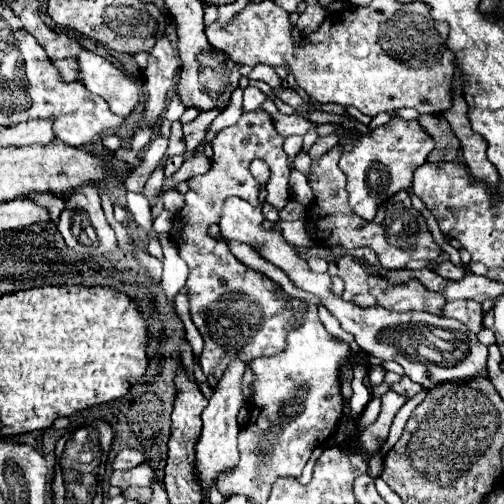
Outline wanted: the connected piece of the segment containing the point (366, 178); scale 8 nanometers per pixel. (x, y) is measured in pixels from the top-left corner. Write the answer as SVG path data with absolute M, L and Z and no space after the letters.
M392 118L392 122L374 128L370 134L362 134L358 140L348 140L342 134L340 142L344 144L340 170L348 178L346 190L350 194L350 206L366 220L374 218L374 210L380 202L410 186L414 170L426 162L426 156L434 148L434 140L420 128L418 120L406 122L402 118Z

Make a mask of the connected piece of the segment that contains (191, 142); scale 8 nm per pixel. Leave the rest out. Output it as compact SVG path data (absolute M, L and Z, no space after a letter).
M214 108L211 111L202 112L192 122L182 125L186 151L192 152L196 150L197 146L205 138L207 128L211 125L218 114L220 114L220 110Z

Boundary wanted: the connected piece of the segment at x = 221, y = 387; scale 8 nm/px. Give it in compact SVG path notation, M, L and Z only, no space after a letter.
M236 358L228 364L228 368L224 370L222 378L218 380L216 388L214 388L214 394L212 398L208 400L208 406L206 410L202 412L202 434L200 434L200 440L196 444L196 472L198 472L198 478L210 486L218 474L222 470L228 470L232 466L236 466L236 460L238 460L238 432L240 432L240 424L238 424L238 412L244 404L244 394L242 394L242 378L244 378L244 372L246 372L246 362Z

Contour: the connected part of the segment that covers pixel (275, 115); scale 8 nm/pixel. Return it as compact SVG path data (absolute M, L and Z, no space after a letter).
M266 100L266 102L262 104L262 110L270 114L270 118L272 118L272 122L274 122L274 128L276 128L276 132L278 132L280 136L290 136L290 134L300 134L300 136L304 136L306 130L310 128L310 122L308 122L308 120L304 120L304 118L300 118L300 116L296 116L296 114L294 114L294 116L282 114L272 100Z

